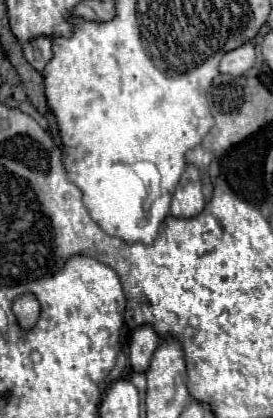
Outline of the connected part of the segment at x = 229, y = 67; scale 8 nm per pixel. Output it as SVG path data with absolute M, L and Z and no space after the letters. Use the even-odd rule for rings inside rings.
M248 42L248 44L242 44L240 48L224 54L218 68L222 74L242 76L254 64L254 60L256 60L256 52L254 52L254 46Z

